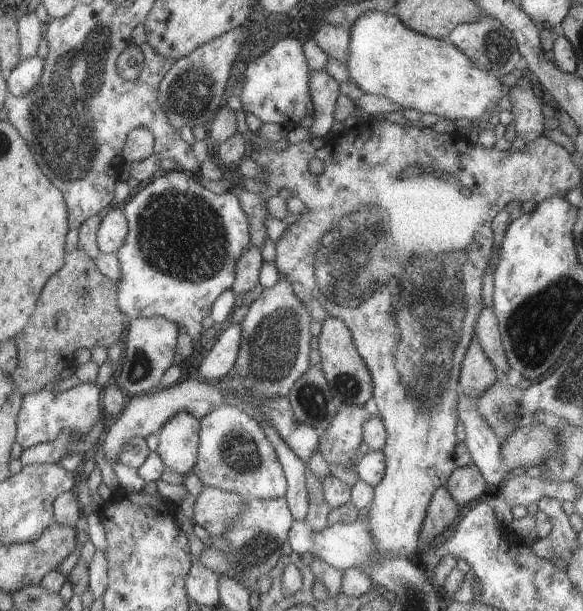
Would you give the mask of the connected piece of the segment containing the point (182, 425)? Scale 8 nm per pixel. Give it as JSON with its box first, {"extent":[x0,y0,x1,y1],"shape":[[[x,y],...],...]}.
{"extent":[157,411,200,476],"shape":[[[179,411],[161,425],[157,452],[165,468],[183,476],[193,469],[197,463],[199,433],[200,420],[185,411]]]}

